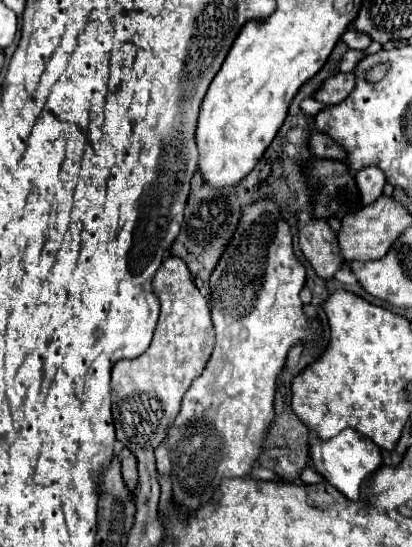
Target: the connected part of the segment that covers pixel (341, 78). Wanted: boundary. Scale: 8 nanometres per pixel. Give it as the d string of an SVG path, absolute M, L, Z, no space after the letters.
M336 73L328 81L324 81L324 85L316 91L314 99L322 101L324 105L330 105L330 103L336 105L336 103L342 103L352 93L354 87L356 87L354 73Z

